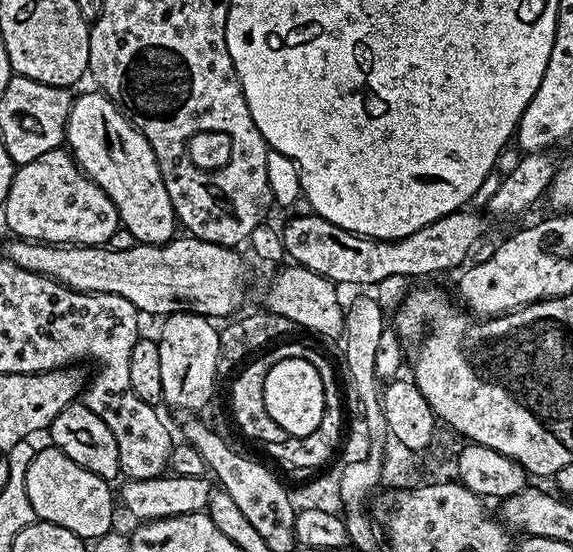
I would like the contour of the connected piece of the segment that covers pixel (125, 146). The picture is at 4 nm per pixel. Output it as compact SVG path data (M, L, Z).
M77 93L72 100L68 127L64 130L67 149L84 175L116 205L120 225L145 246L162 246L178 234L176 213L170 204L154 148L136 130L135 124L106 95Z

